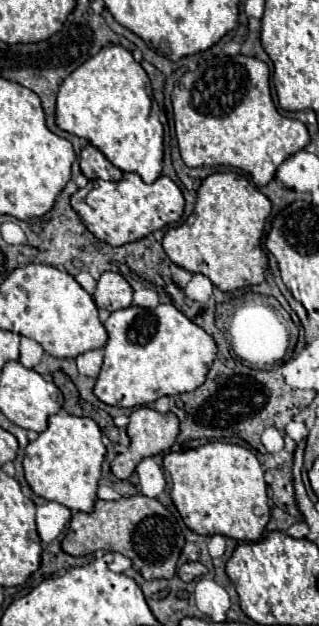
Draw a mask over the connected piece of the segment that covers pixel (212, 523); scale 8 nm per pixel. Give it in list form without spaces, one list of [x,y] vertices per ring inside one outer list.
[[[209,442],[185,452],[167,452],[163,456],[163,468],[171,474],[171,500],[187,528],[191,528],[195,534],[221,534],[241,542],[259,540],[265,524],[269,522],[271,510],[267,506],[267,484],[263,480],[263,468],[251,450],[227,442]]]

